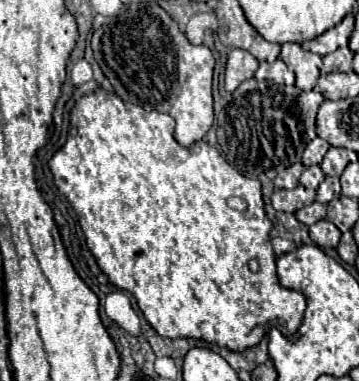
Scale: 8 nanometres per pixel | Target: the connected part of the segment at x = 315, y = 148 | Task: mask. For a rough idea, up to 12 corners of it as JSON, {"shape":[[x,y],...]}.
{"shape":[[315,139],[305,147],[300,162],[305,167],[319,165],[329,149],[325,139]]}

